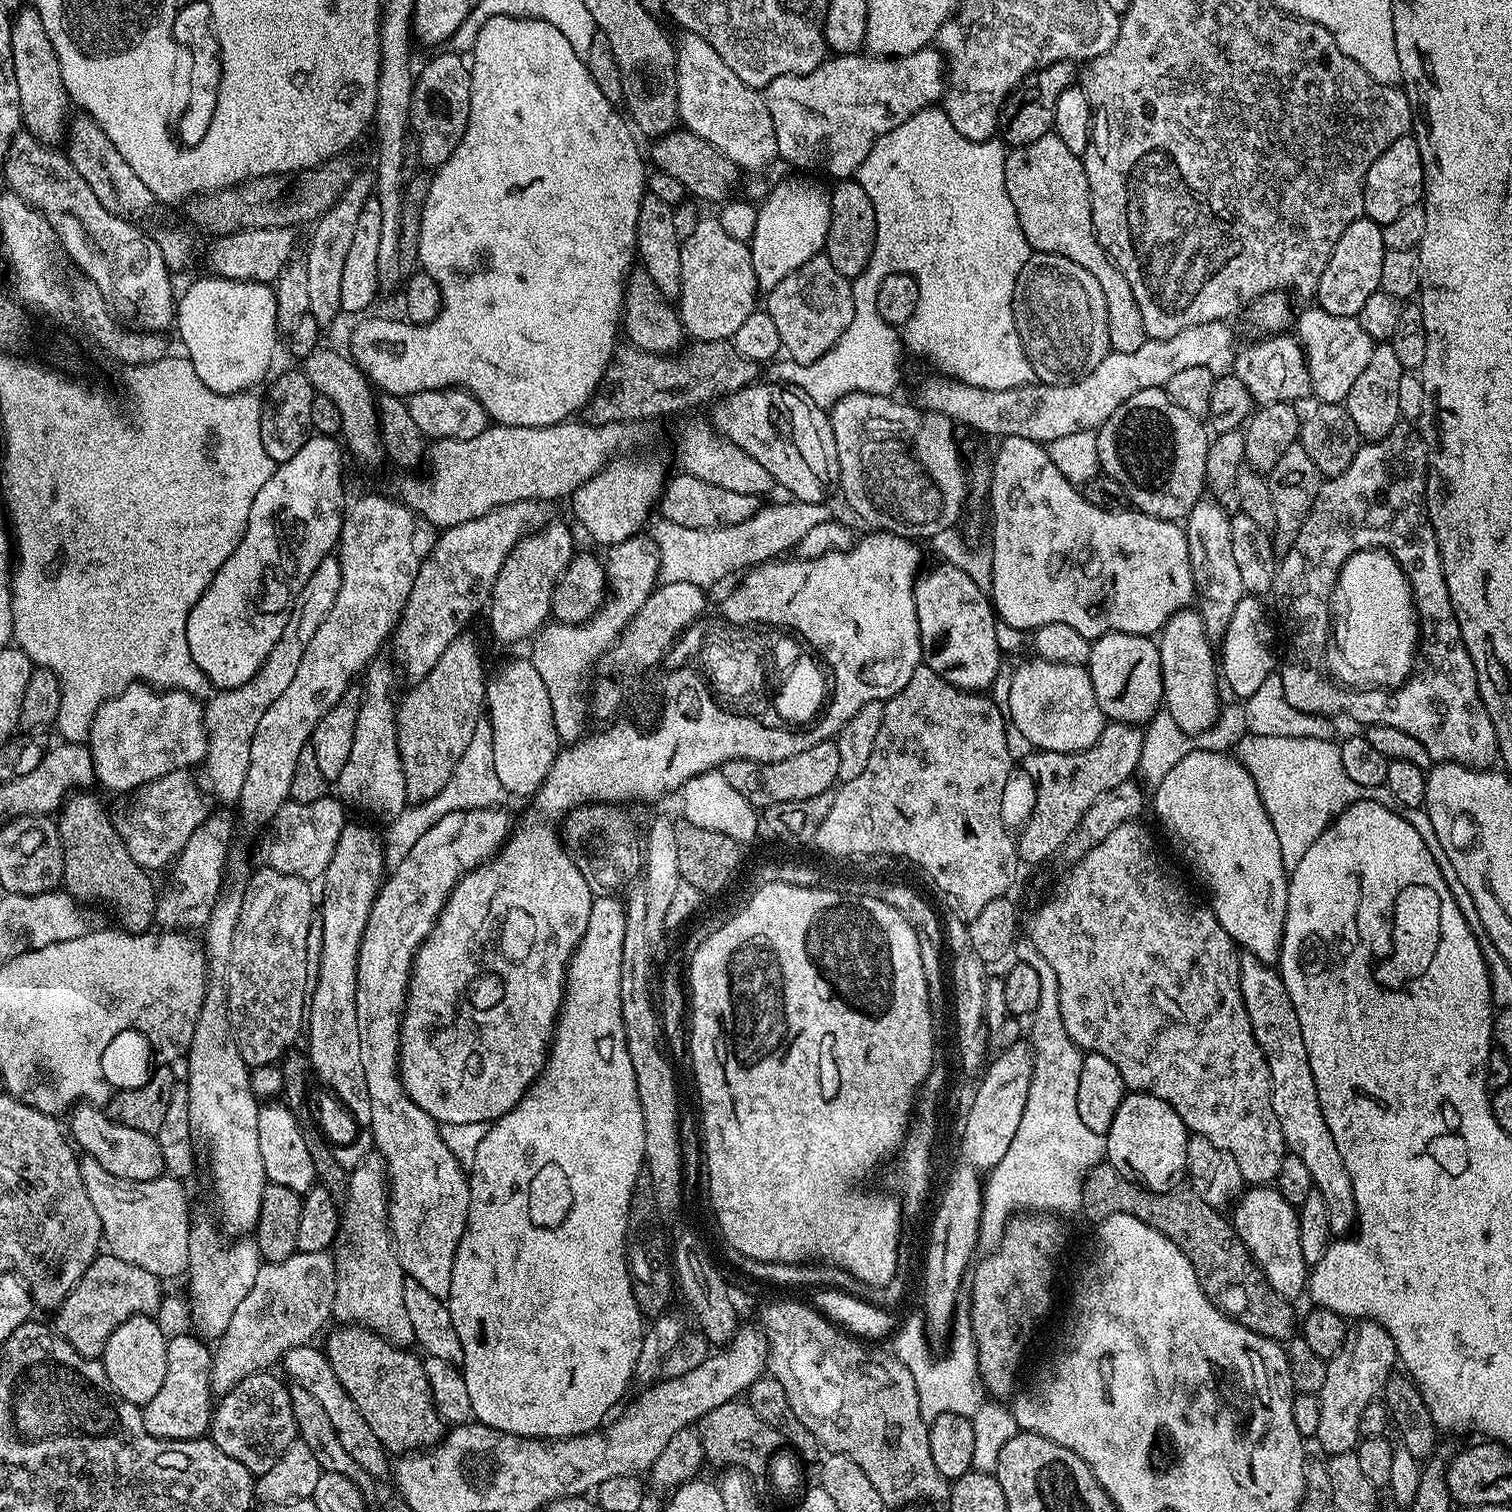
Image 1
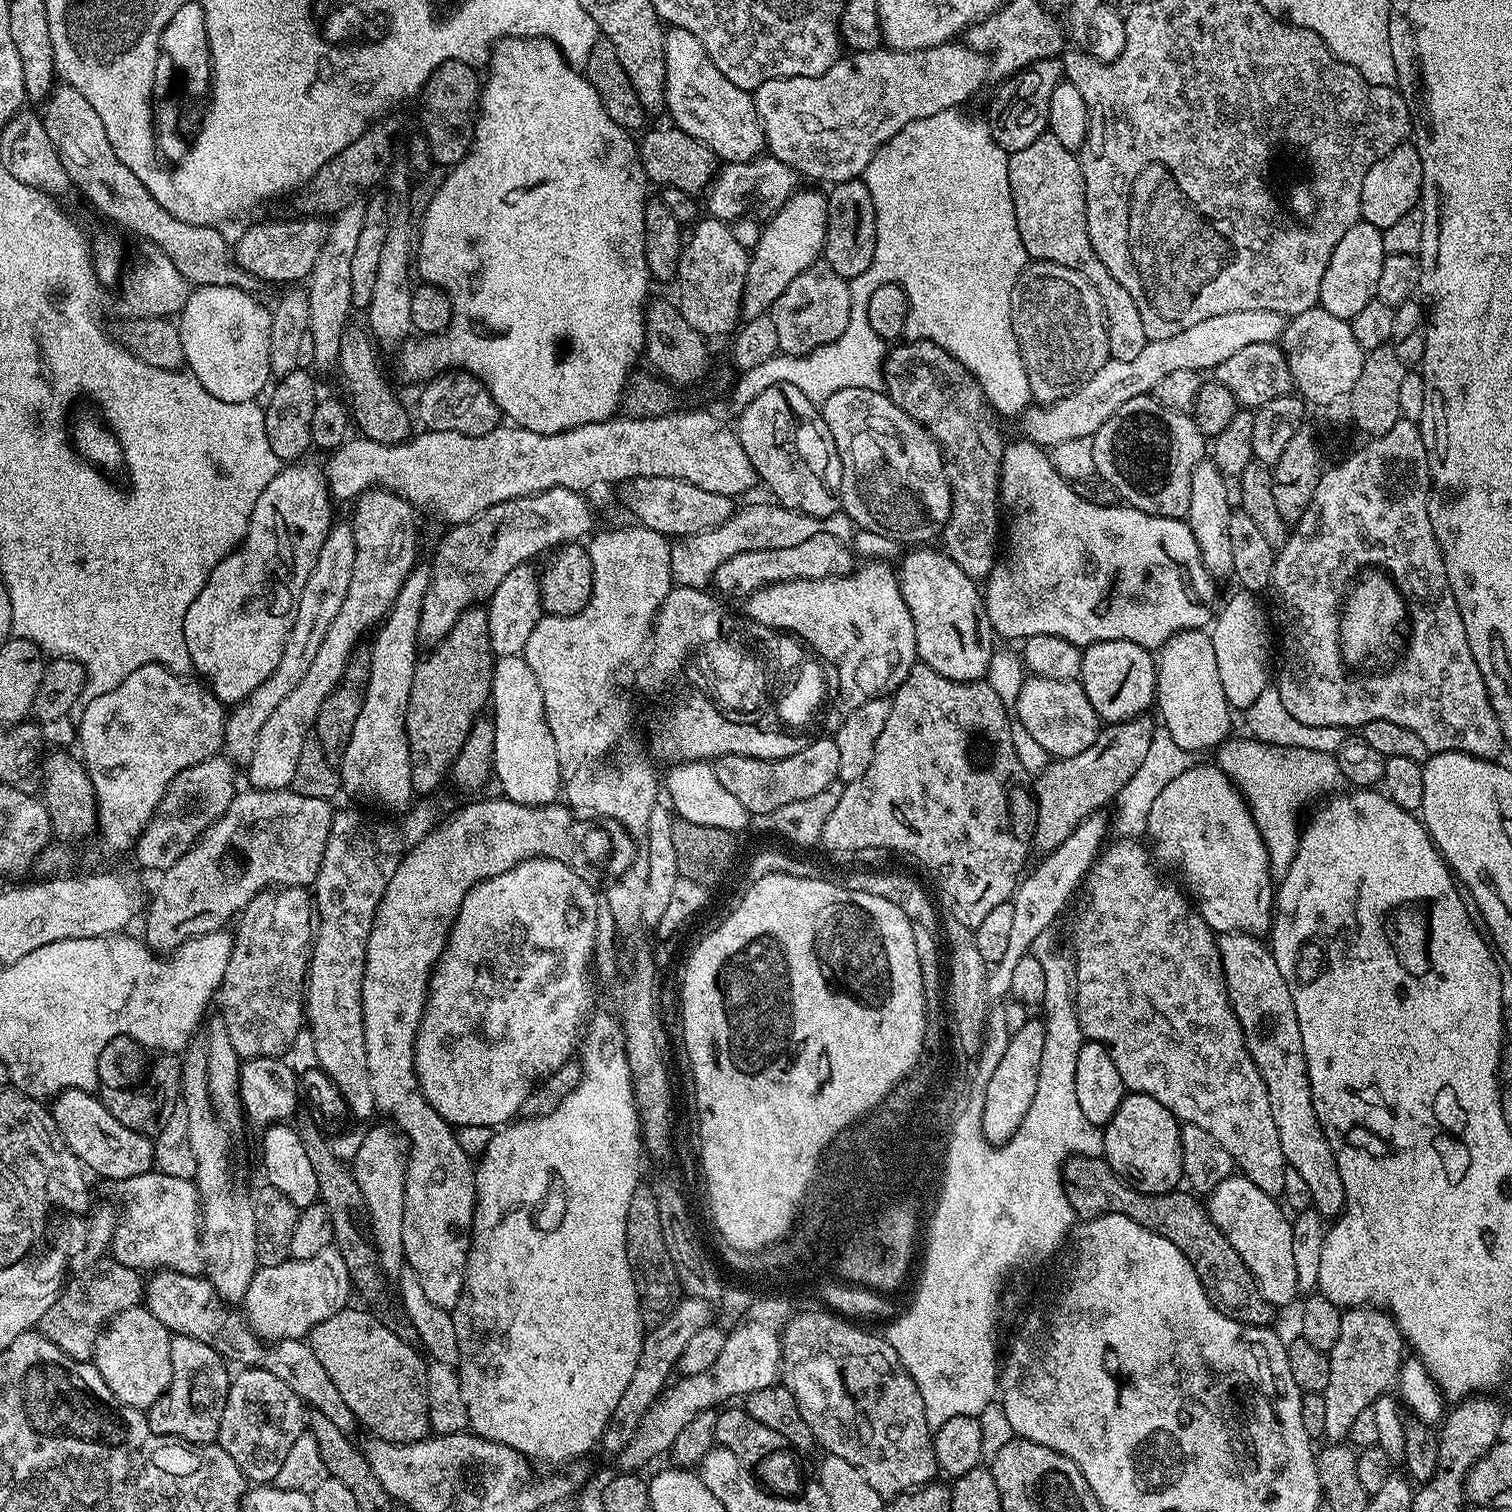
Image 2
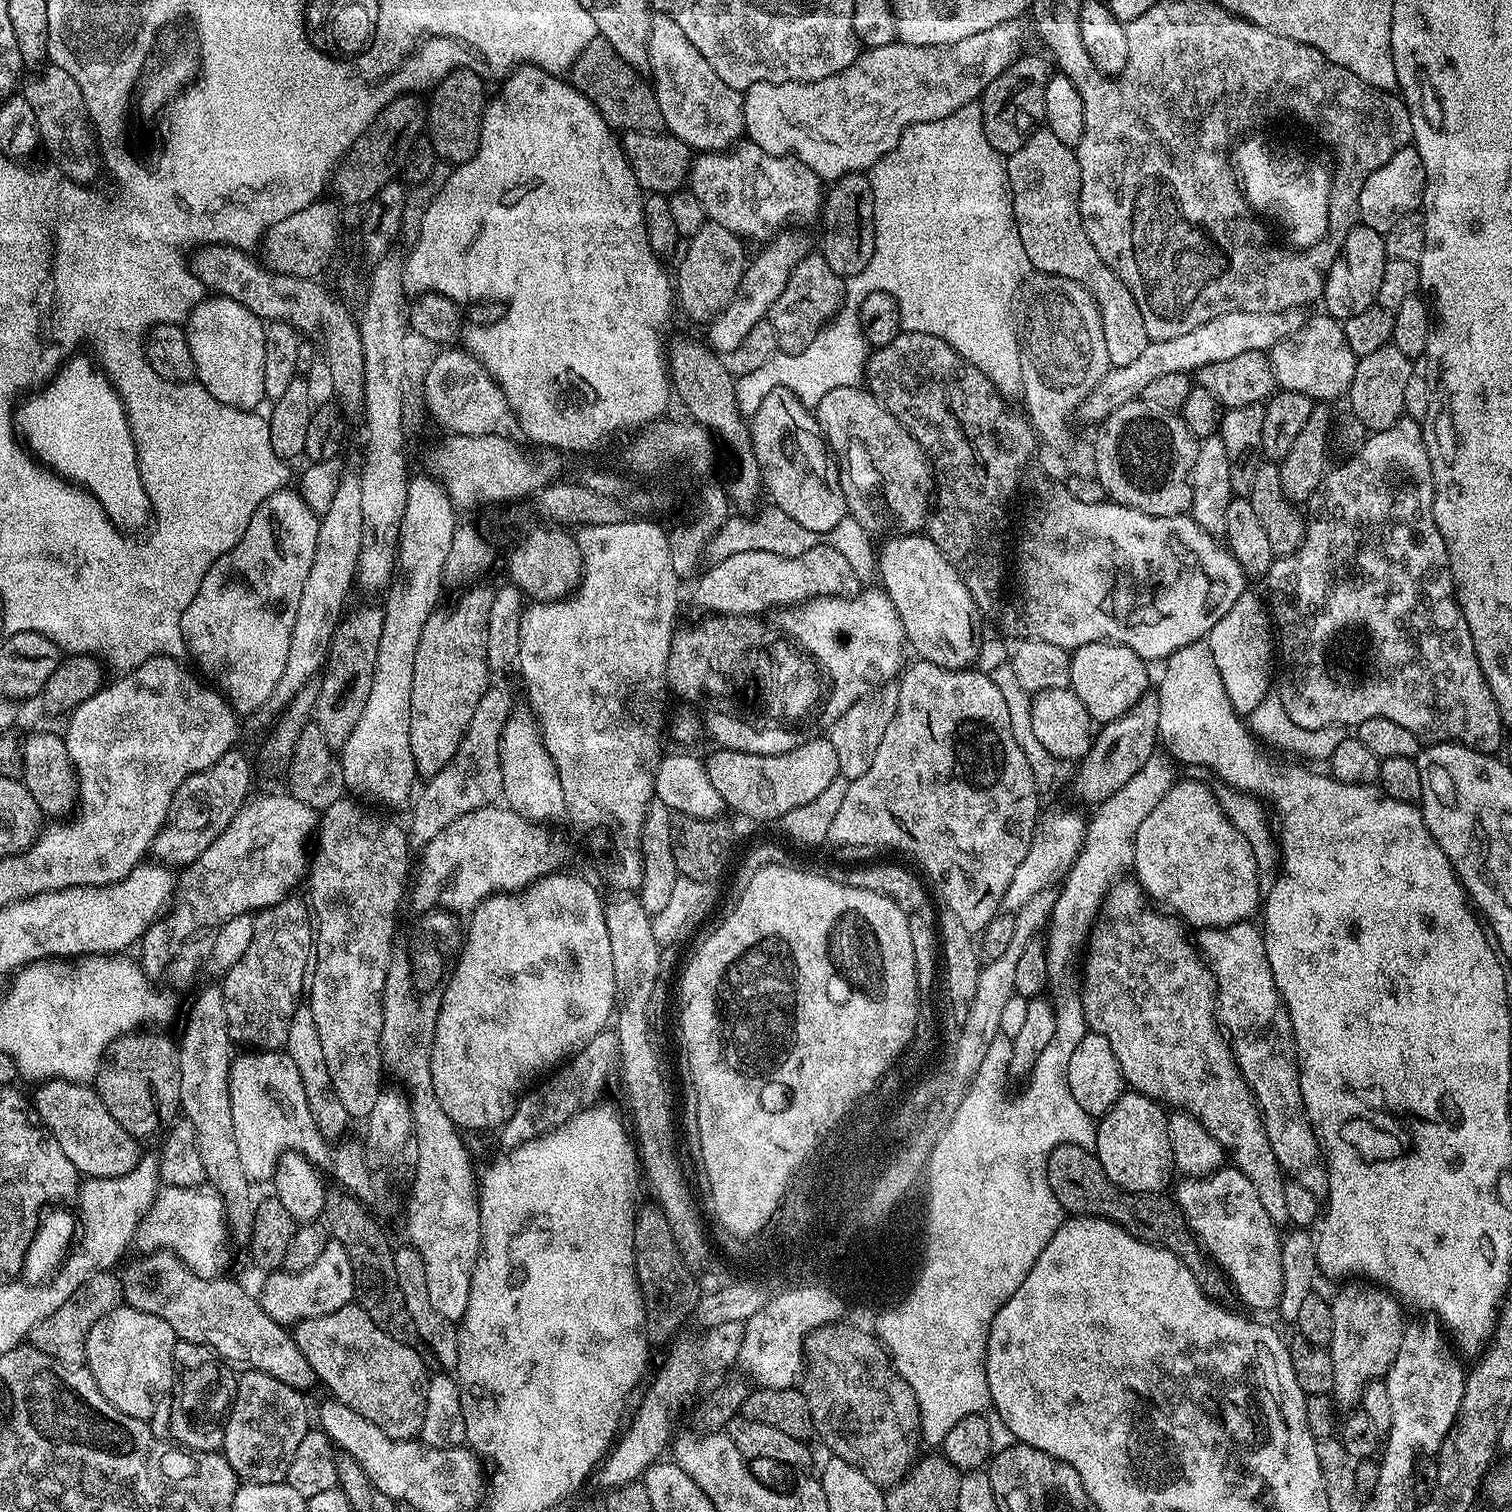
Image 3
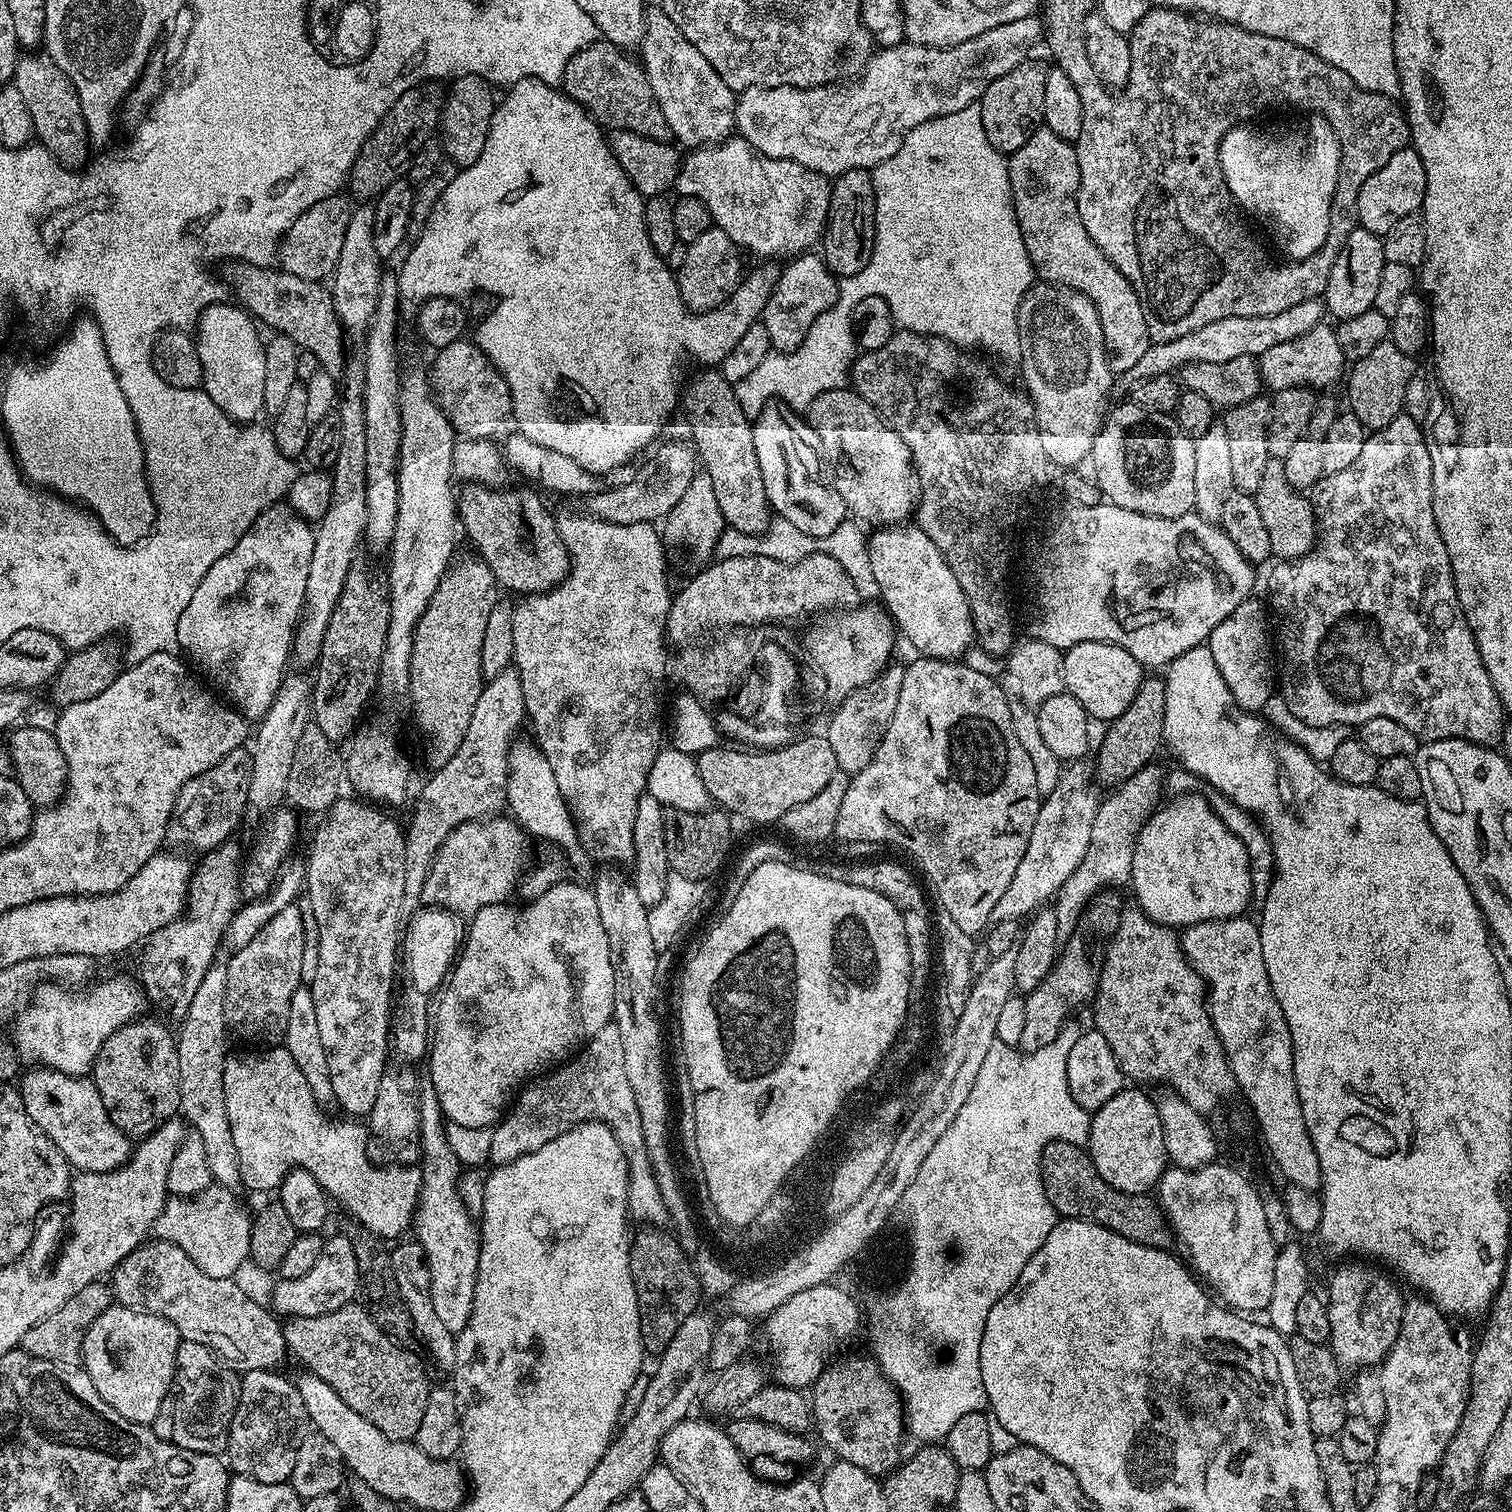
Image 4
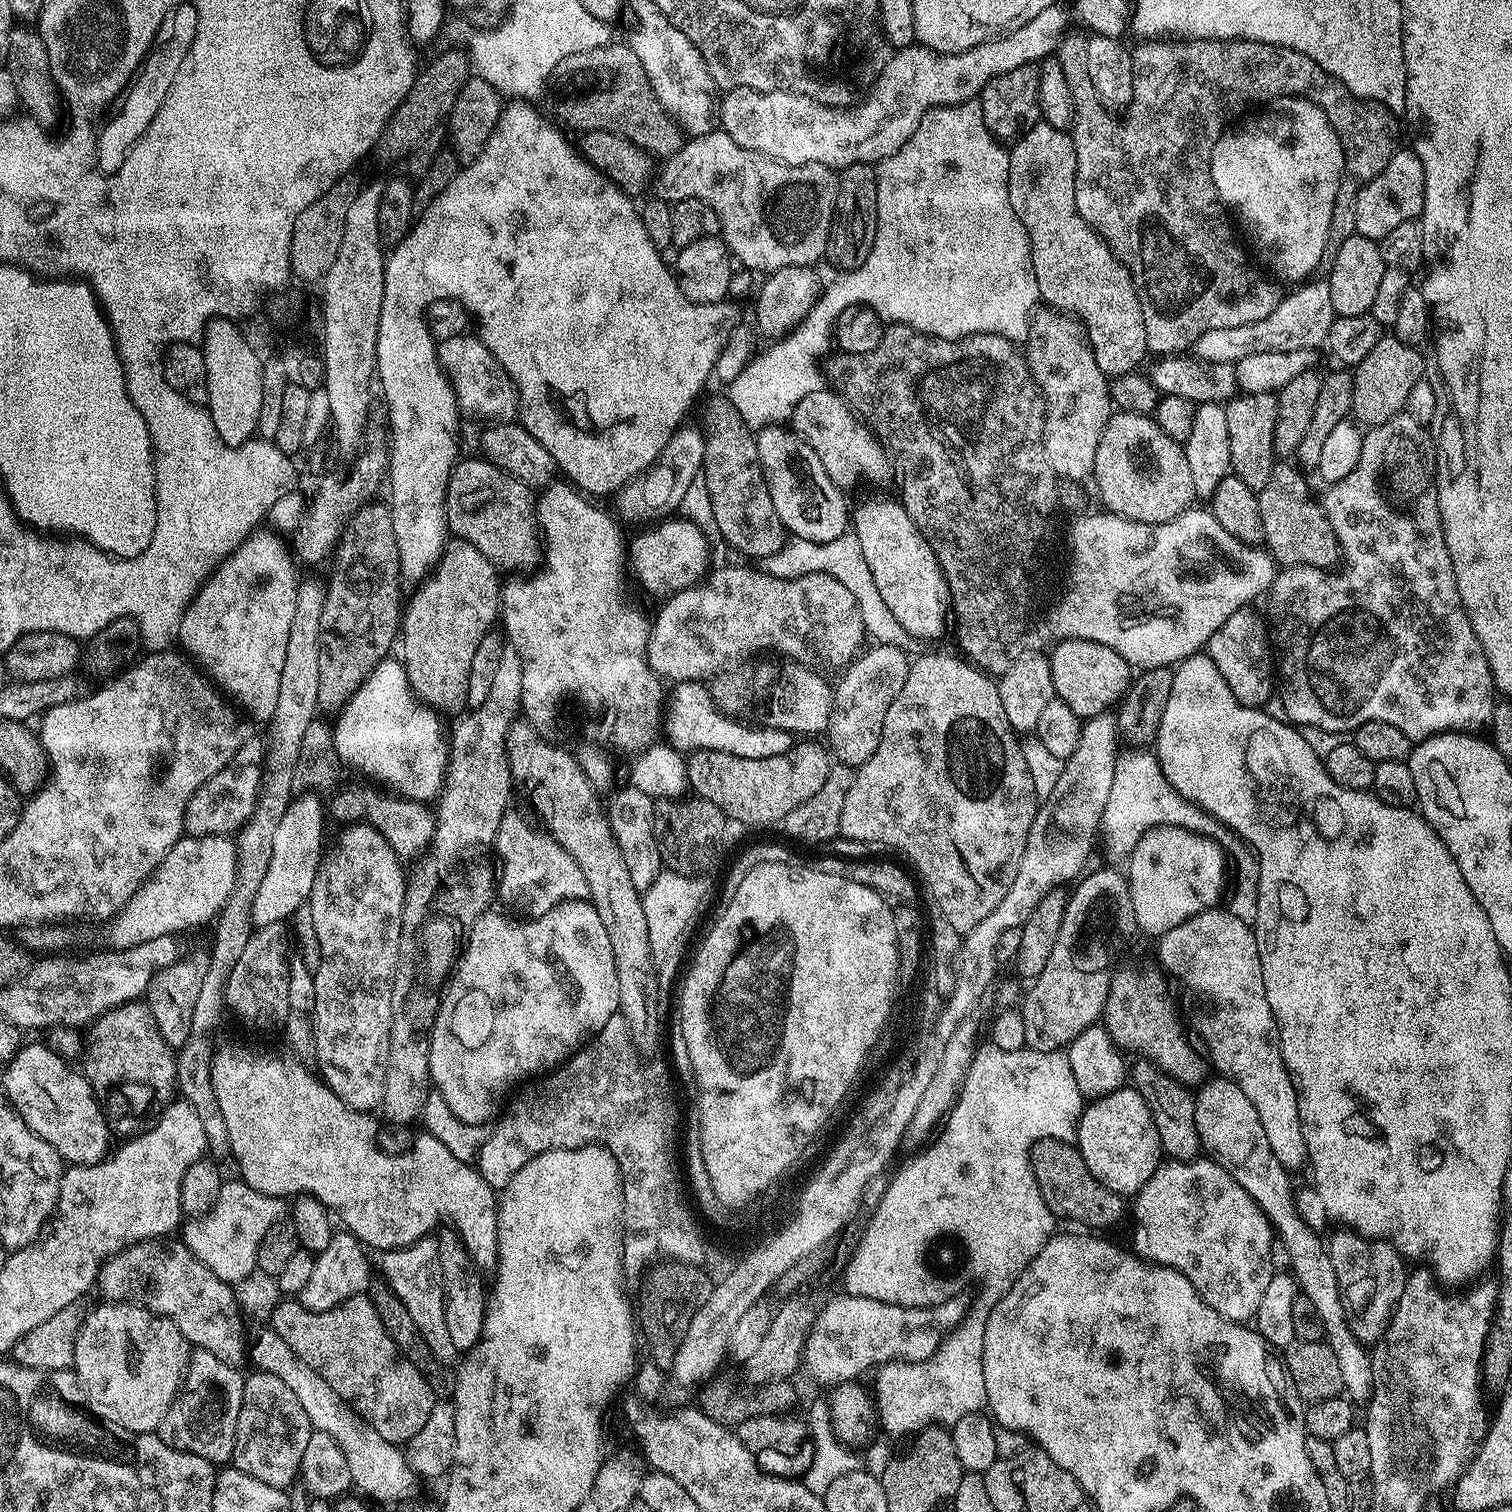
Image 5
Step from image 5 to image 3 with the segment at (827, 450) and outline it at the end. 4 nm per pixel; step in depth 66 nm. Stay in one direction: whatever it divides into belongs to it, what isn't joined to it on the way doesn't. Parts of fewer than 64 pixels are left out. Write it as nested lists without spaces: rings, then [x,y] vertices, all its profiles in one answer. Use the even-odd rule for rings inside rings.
[[[838,386],[838,390],[830,390],[830,394],[826,394],[826,398],[822,398],[822,402],[818,402],[818,406],[814,410],[814,416],[816,416],[817,422],[820,423],[820,425],[818,425],[819,431],[825,439],[831,455],[834,457],[834,460],[834,455],[836,455],[836,460],[840,463],[840,484],[838,483],[838,491],[843,494],[844,501],[851,516],[853,516],[869,534],[875,534],[877,537],[880,535],[880,538],[910,536],[919,533],[930,519],[930,505],[934,500],[934,469],[930,463],[928,453],[925,452],[924,449],[921,448],[920,443],[898,423],[894,418],[894,414],[887,412],[886,409],[880,405],[880,401],[868,391],[867,387]]]

